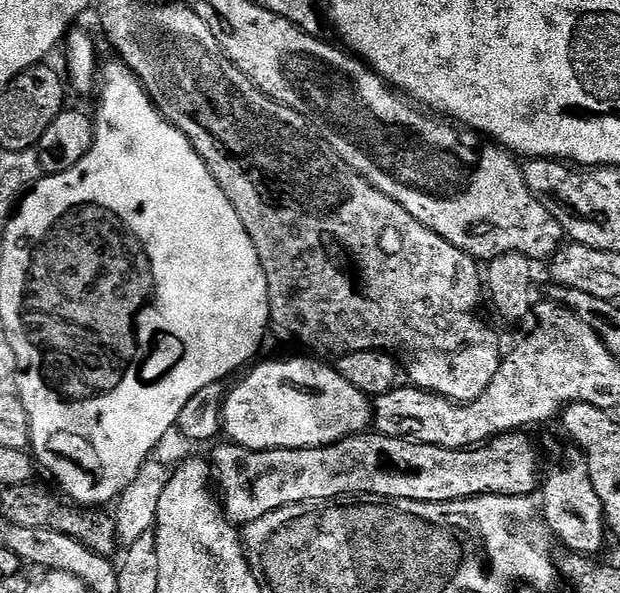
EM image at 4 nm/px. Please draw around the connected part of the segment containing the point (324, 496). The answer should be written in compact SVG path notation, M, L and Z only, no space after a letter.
M225 443L212 451L210 460L216 469L218 484L220 481L223 489L223 503L228 518L240 528L244 542L250 548L264 548L276 532L286 525L339 501L335 489L339 489L339 483L345 483L345 477L334 465L321 470L289 471L280 477L278 483L277 475L271 469L245 469L243 461L247 451L237 444Z

